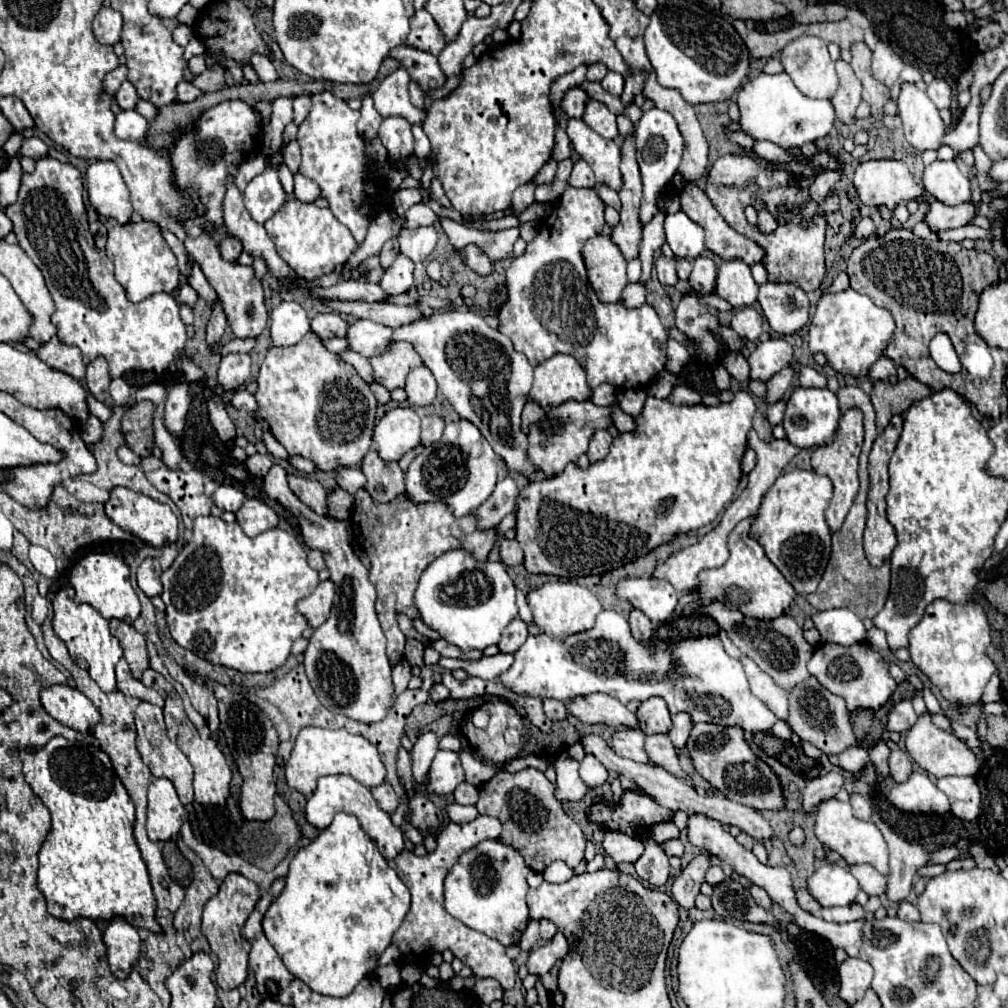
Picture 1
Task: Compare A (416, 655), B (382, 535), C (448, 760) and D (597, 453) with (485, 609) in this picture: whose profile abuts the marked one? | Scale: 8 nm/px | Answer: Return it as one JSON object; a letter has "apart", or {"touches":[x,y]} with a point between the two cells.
{"A":"apart","B":{"touches":[432,562]},"C":"apart","D":"apart"}

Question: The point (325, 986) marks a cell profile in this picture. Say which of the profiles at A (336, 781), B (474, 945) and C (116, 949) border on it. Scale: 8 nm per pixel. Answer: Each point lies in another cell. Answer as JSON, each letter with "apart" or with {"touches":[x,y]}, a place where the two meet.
{"A":{"touches":[362,830]},"B":{"touches":[409,896]},"C":"apart"}

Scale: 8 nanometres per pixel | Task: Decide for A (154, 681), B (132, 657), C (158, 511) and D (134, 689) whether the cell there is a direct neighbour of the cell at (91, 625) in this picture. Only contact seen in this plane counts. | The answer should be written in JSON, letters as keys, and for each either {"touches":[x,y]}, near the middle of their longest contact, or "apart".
{"A":"apart","B":{"touches":[116,638]},"C":"apart","D":{"touches":[115,673]}}

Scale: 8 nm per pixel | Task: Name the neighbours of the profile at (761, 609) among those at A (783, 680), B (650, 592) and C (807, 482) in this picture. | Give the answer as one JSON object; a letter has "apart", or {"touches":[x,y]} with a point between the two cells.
{"A":{"touches":[740,611]},"B":{"touches":[675,606]},"C":{"touches":[768,557]}}

